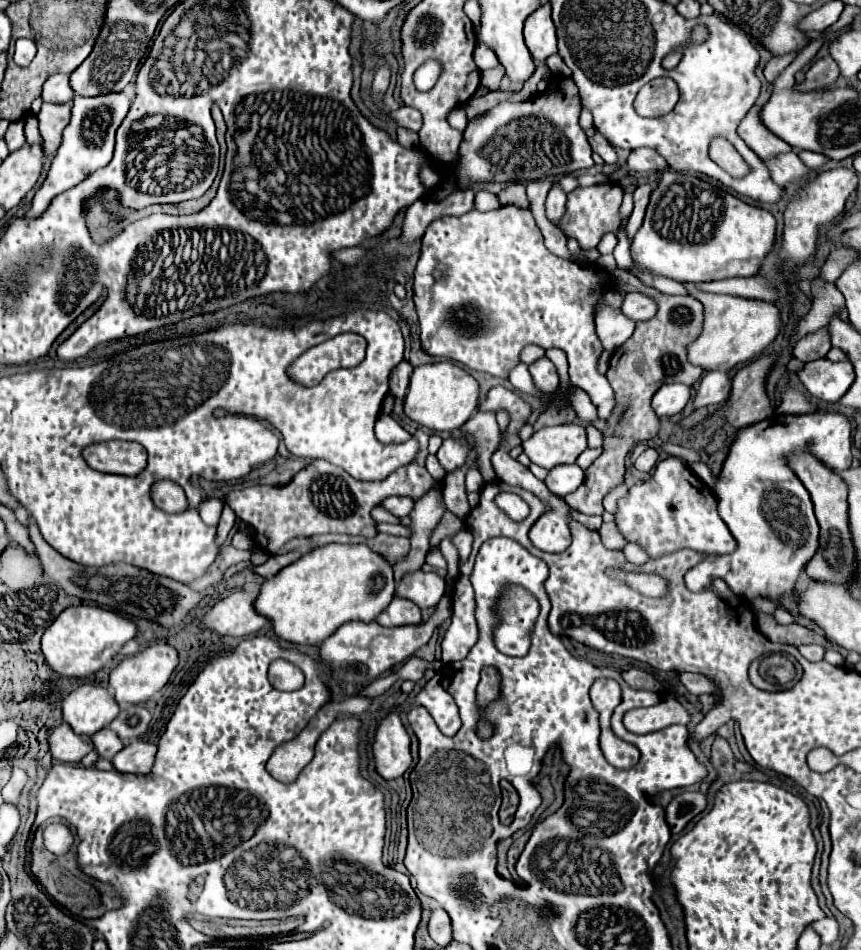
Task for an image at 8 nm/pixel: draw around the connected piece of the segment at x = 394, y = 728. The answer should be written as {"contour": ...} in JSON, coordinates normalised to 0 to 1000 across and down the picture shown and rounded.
{"contour":[[[455,749],[444,758],[434,779],[437,811],[446,821],[460,821],[479,804],[476,796],[476,775],[465,758],[462,749]]]}

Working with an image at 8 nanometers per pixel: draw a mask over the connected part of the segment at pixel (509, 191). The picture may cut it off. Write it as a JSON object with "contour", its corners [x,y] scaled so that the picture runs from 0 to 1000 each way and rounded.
{"contour":[[[597,192],[588,200],[583,200],[578,204],[578,208],[581,208],[581,215],[585,215],[585,217],[595,215],[595,217],[602,217],[602,219],[613,219],[611,198],[609,198],[609,194],[602,194],[602,192]]]}

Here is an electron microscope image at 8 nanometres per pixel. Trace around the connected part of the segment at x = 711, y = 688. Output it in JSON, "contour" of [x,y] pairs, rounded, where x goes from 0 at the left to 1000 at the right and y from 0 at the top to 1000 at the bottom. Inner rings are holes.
{"contour":[[[792,707],[790,709],[790,718],[799,724],[801,731],[834,731],[834,722],[832,718],[827,718],[825,714],[815,712],[815,709],[804,709],[804,707]]]}

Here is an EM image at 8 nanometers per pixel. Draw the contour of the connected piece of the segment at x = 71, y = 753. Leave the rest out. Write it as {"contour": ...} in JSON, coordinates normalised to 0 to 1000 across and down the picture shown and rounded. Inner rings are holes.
{"contour":[[[70,762],[60,768],[60,773],[56,775],[56,783],[60,798],[70,802],[93,802],[95,796],[107,789],[107,781],[98,775],[86,773],[86,768],[81,768],[81,764],[77,762]]]}

